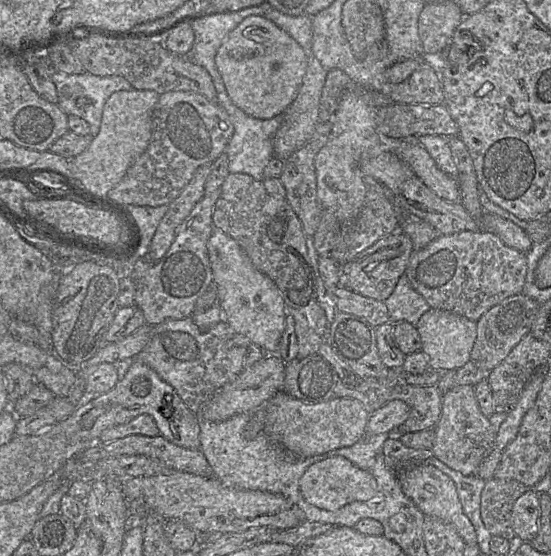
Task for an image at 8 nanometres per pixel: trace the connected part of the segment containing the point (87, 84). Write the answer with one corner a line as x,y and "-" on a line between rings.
53,72
51,79
56,86
58,94
57,105
67,116
75,115
84,119
90,125
90,137
95,137
102,121
104,105
108,98
117,91
134,90
132,85
121,76
96,76
85,72
83,74
66,74

